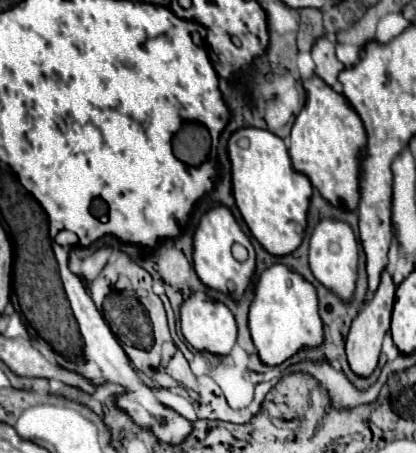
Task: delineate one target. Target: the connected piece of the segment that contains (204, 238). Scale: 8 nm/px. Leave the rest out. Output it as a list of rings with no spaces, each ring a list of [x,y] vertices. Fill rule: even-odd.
[[[216,207],[216,209],[210,209],[206,215],[202,215],[202,219],[198,223],[198,229],[194,233],[194,257],[192,257],[192,263],[194,263],[196,275],[200,277],[200,281],[206,287],[226,293],[228,281],[234,281],[236,283],[236,295],[238,297],[244,295],[244,291],[248,289],[248,285],[252,281],[252,275],[256,271],[256,255],[254,255],[254,247],[250,243],[250,239],[244,235],[244,231],[236,223],[230,209]],[[234,243],[240,243],[240,245],[244,245],[248,249],[248,261],[238,263],[232,257],[230,249],[232,249]]]

